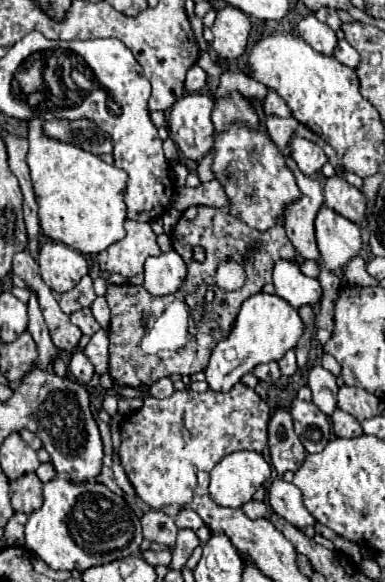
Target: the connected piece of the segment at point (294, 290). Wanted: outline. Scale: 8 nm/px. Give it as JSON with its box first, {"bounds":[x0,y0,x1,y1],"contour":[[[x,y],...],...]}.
{"bounds":[273,260,323,308],"contour":[[[297,260],[275,262],[273,284],[277,296],[285,298],[293,308],[301,308],[303,304],[317,304],[323,292],[317,278],[309,278],[299,270]]]}

